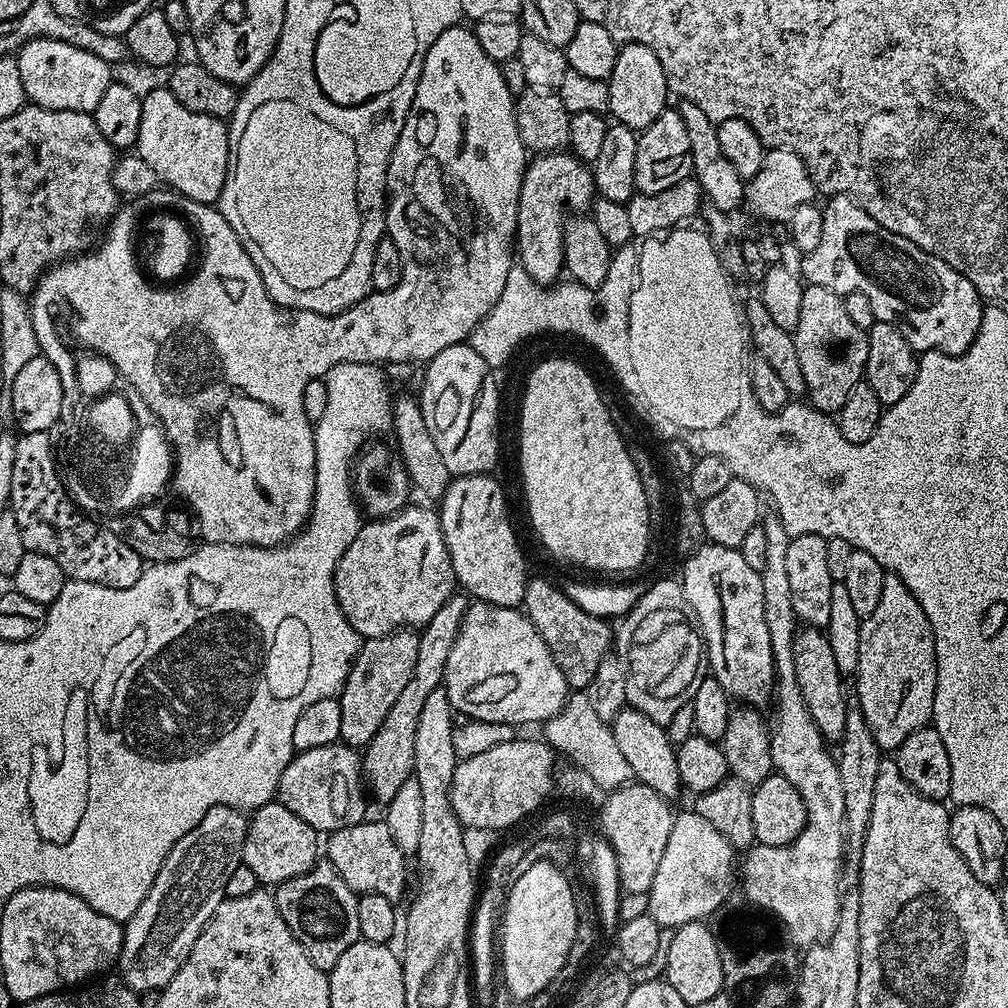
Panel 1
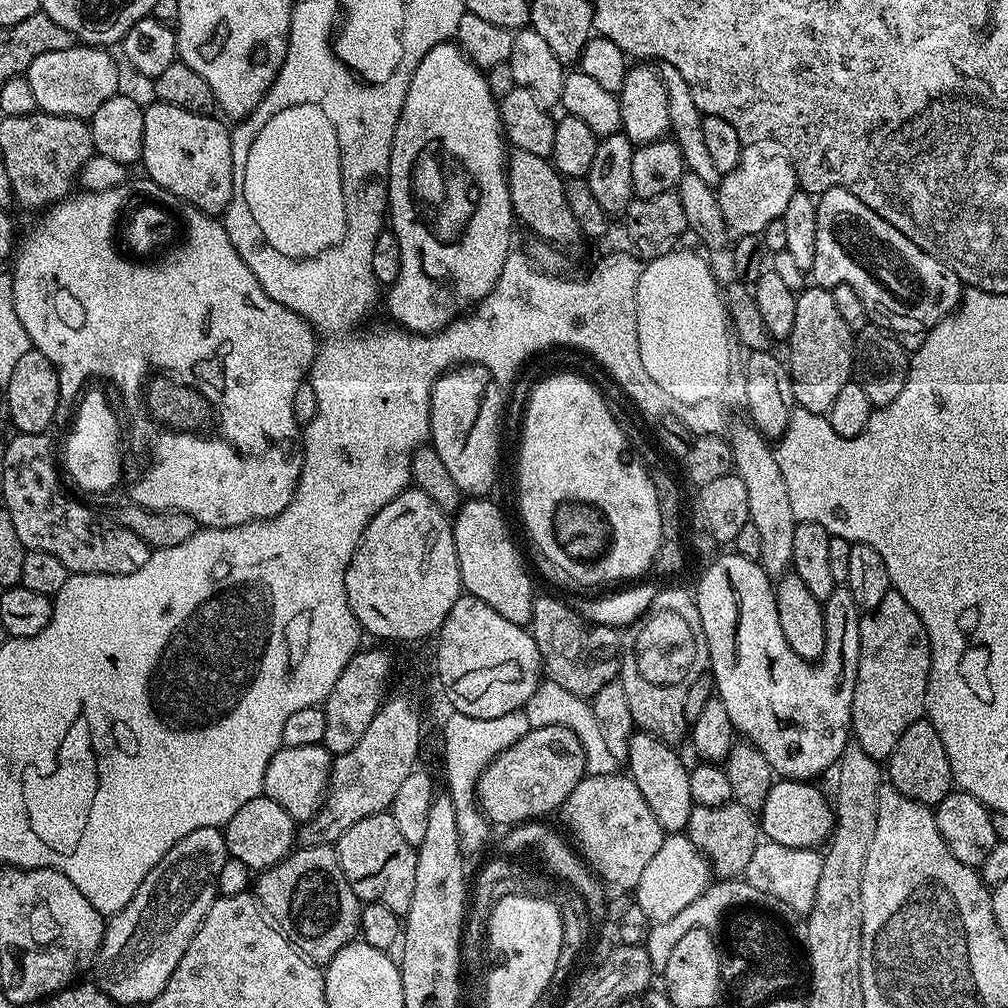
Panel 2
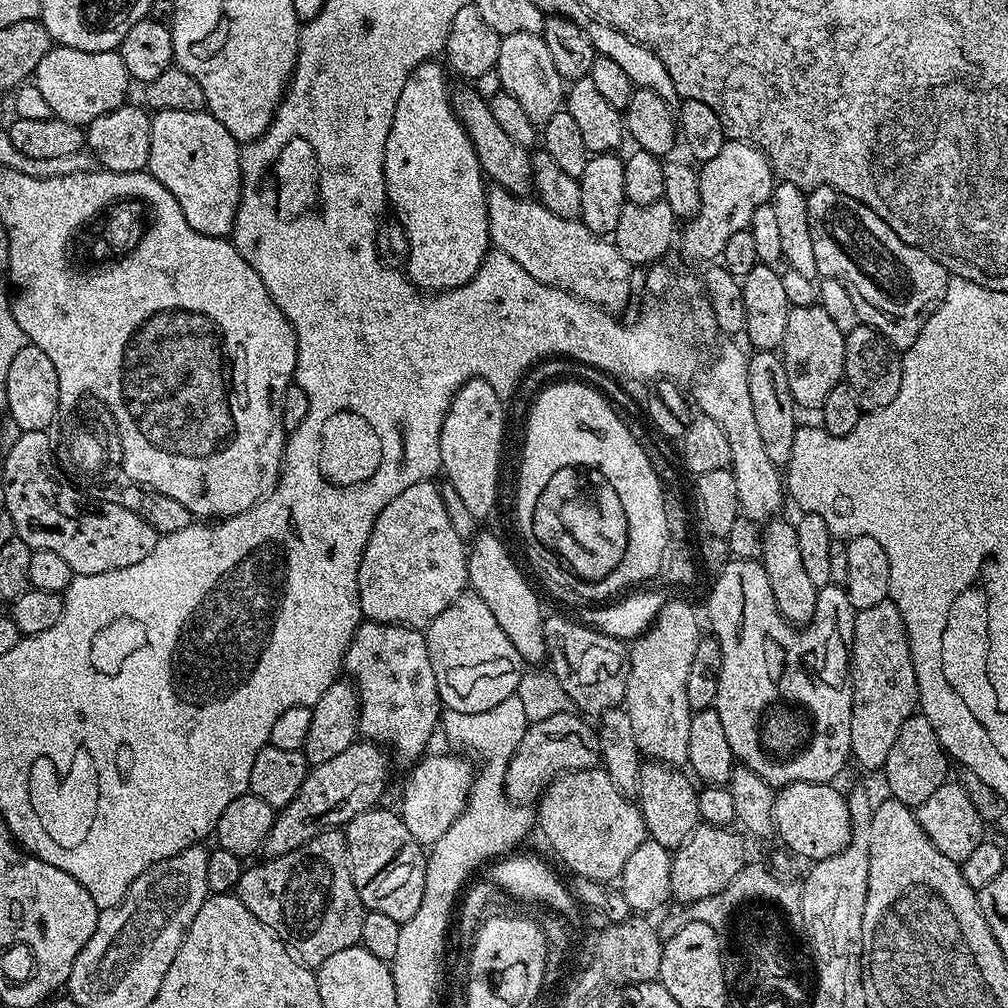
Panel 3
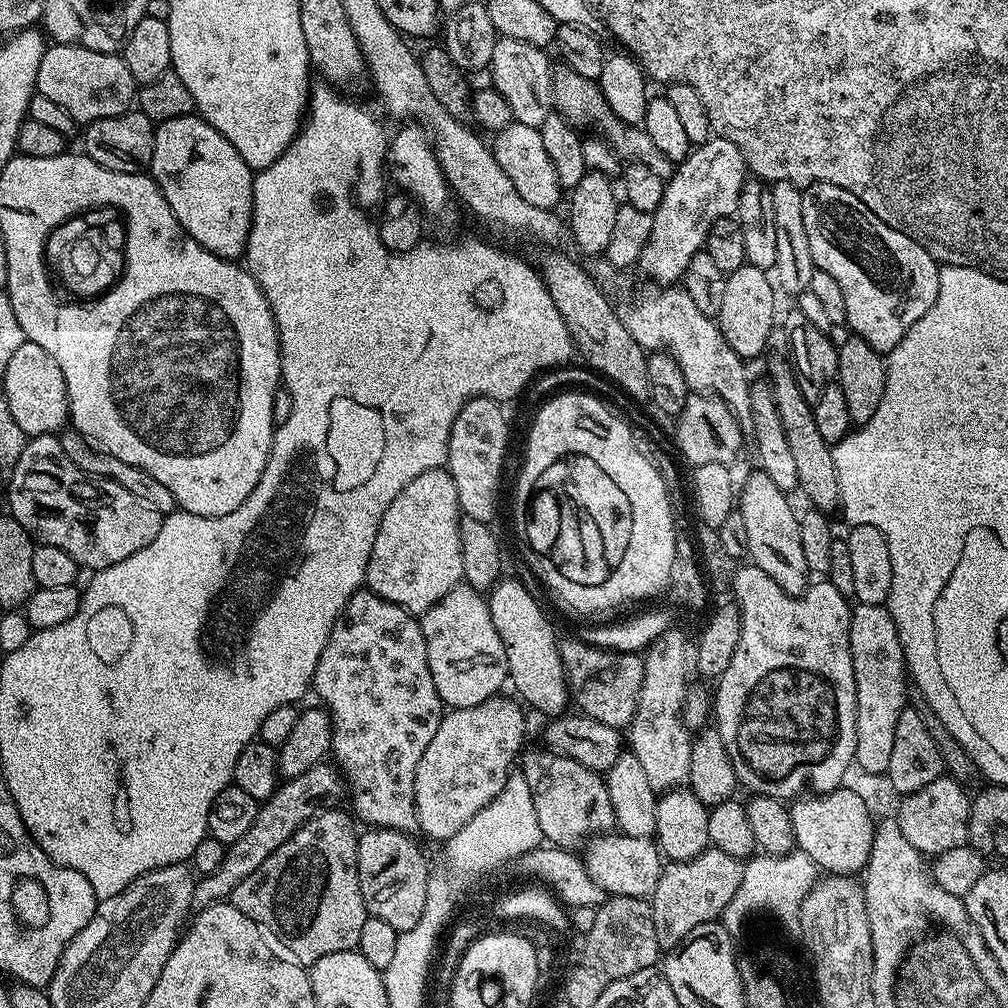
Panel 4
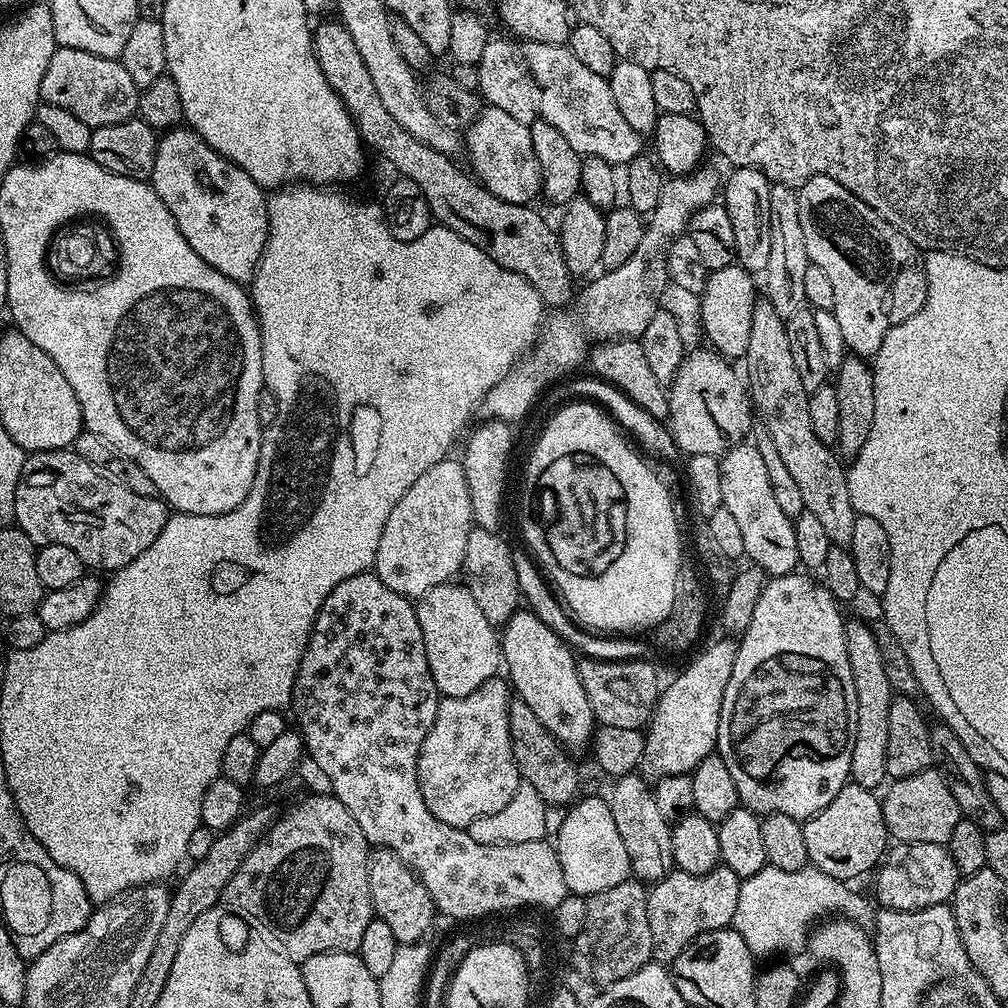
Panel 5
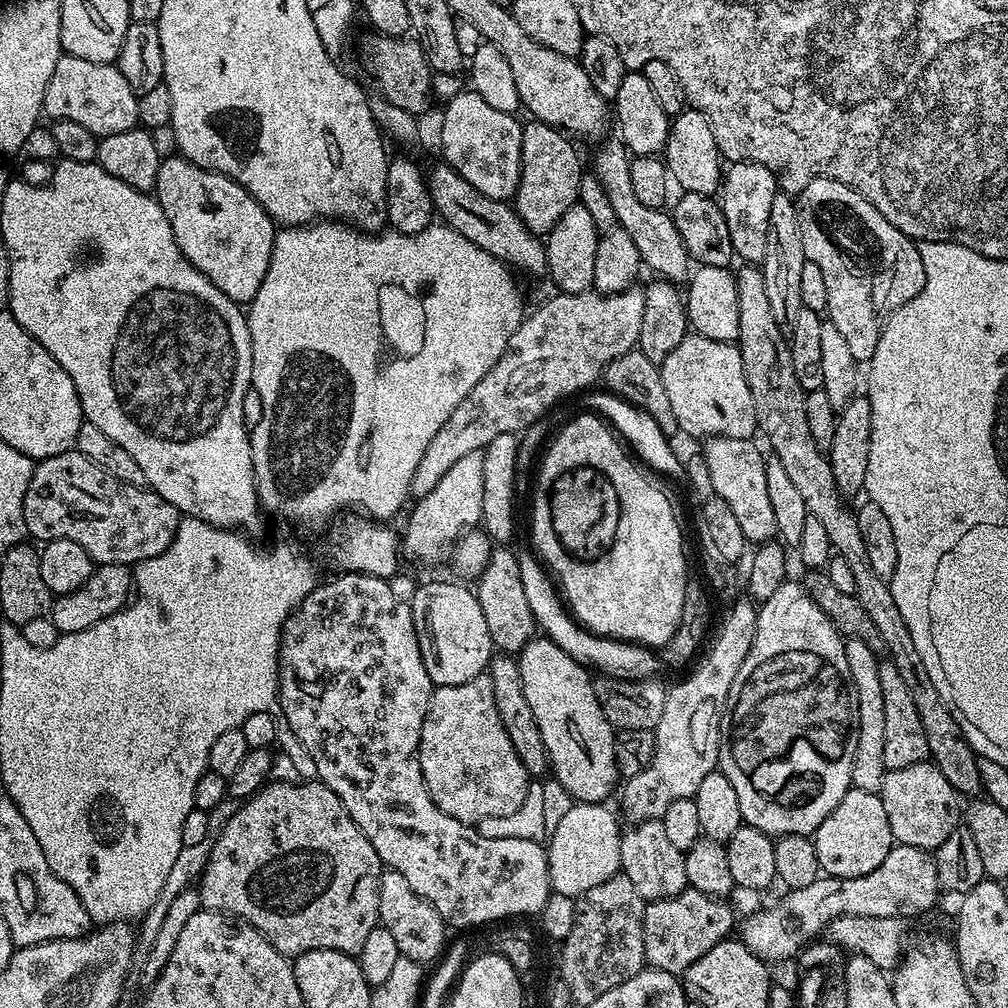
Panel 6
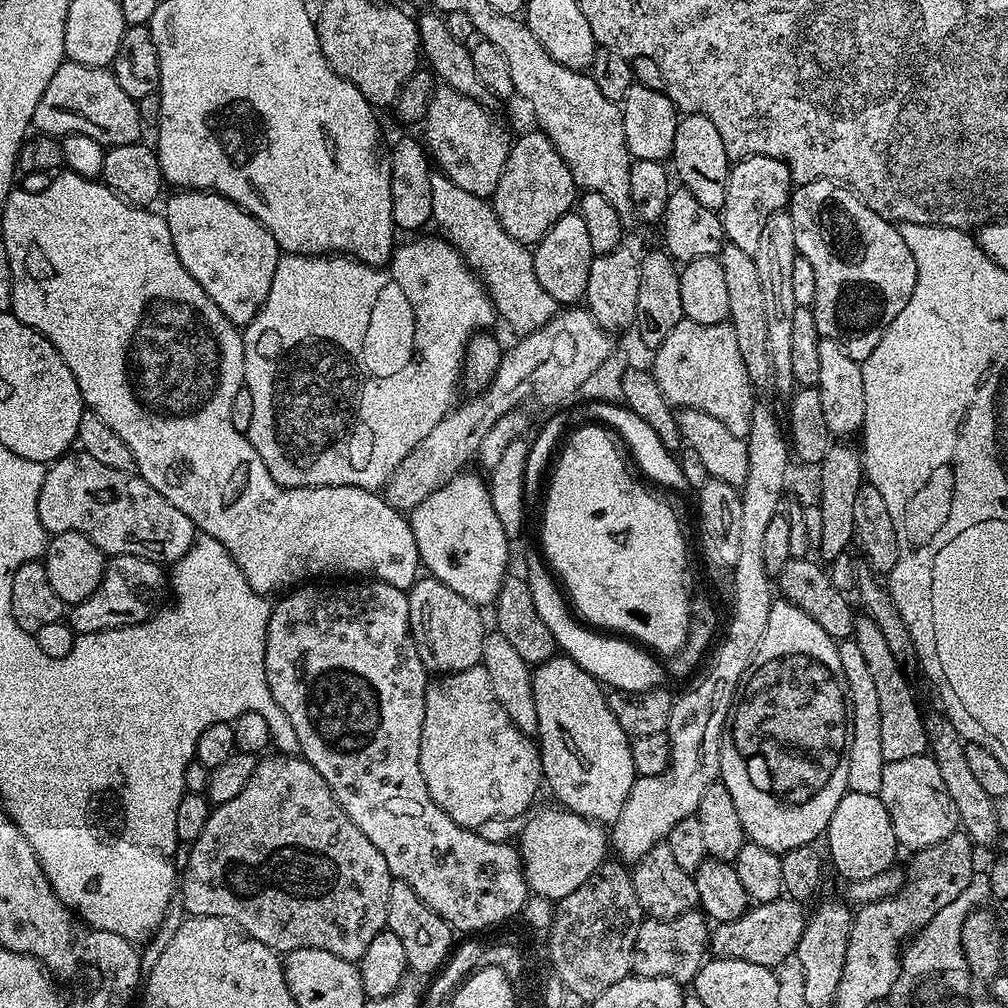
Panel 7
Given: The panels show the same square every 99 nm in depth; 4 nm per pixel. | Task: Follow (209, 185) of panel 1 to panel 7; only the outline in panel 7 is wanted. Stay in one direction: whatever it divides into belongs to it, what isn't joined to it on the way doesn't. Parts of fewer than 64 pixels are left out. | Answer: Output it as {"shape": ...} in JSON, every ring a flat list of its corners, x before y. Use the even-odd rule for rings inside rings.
{"shape":[[176,190,171,194,173,196,168,201,163,201,162,215,170,226,170,238,174,238,178,262,190,270,194,282,198,282,198,286,210,294,214,306,218,306,218,310,222,310,232,324,247,326,266,302,266,294,270,294,270,282,274,282,274,270,282,255,278,242,274,242,274,234,270,234,270,230,266,230,258,218,216,192]]}

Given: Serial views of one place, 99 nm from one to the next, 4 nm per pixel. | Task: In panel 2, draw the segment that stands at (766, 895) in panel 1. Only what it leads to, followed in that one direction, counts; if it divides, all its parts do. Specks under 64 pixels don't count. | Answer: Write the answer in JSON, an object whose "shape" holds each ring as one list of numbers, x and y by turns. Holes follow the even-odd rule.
{"shape":[[743,422,730,435,730,443,732,446,732,466,735,475,742,478,742,482,746,485,746,495,750,502,750,514,748,519,755,526,760,535,762,545,762,554,759,558,759,565,769,578,779,578,789,571,792,563,792,555,794,554,794,530,797,521,794,518,794,510,790,510,790,493,786,490,786,481,782,479,782,470,778,470,778,462,771,443,768,443,751,423],[771,842,757,843,750,862,746,862,743,879,758,894,764,892,773,896,780,904,793,908,796,912,807,914,812,911,814,898,818,890,818,878,822,878,824,857,816,848,791,848,778,846]]}

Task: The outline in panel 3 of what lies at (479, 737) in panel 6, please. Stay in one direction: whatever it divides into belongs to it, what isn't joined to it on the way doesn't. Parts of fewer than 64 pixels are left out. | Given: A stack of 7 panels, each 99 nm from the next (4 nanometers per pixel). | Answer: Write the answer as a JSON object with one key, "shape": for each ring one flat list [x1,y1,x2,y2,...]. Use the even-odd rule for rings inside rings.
{"shape":[[425,755,419,762,411,765,412,773,404,784,404,797,400,800,398,811,406,830,422,846,431,846,454,826,454,822,464,812,468,798,472,795,474,764,460,756]]}

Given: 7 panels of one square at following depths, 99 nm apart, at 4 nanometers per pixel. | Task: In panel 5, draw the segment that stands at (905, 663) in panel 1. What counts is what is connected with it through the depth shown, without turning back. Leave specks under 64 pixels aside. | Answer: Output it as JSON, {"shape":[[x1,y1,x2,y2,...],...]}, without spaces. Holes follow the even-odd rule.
{"shape":[[845,619,844,637,846,638,846,654,850,658,850,674,854,678,854,694,858,698,858,726,854,734,854,750,850,758,851,783,870,788,879,789,879,784,885,783,888,771,886,770,886,738,888,737,888,715,890,702,894,698,890,678,886,678,886,666,882,662,882,650,878,650,878,638,873,625,864,620]]}

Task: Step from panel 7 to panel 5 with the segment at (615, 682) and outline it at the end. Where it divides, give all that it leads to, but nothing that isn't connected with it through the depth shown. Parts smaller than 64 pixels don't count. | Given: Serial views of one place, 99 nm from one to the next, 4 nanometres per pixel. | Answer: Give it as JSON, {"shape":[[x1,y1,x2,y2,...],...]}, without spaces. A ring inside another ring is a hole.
{"shape":[[520,548,513,549,512,557,514,558,514,570,518,577,521,597,525,600,527,607,541,618,542,622,545,622,546,625,563,637,569,647,578,652,580,650,581,655,595,660,634,660,647,655,645,644,636,641,636,638,605,636,582,629,569,616,561,601,555,596,553,589,549,586,547,579,543,576,535,561,523,549,520,551]]}

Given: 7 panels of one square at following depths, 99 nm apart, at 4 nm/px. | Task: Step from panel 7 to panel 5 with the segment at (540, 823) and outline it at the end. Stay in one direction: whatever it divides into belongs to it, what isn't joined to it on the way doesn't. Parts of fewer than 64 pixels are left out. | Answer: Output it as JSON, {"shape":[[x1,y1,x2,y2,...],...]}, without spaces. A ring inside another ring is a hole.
{"shape":[[580,798,565,812,568,813,564,816,564,825,557,830,554,843,558,862,562,862,562,878,566,878,568,888,575,895,587,898,598,894,603,888,618,886,620,880,629,879,632,870,630,854,626,854,626,845,620,841,618,826,612,824,612,815,605,801,603,799,583,800,583,798]]}

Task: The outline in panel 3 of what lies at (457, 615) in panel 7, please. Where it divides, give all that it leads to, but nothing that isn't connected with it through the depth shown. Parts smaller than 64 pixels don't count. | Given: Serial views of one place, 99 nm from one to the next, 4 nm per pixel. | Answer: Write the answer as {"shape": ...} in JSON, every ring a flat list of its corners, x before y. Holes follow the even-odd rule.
{"shape":[[471,590,465,591,464,595,458,598,454,598,454,602,450,602,450,606,446,606,446,610,442,610,442,614,438,614,438,618,434,618,434,622,428,624,424,632,424,641,430,650,430,666,434,666,434,682,438,682,440,703,447,710,462,710,462,714,478,714,482,710,490,710,490,706,498,706,498,702,506,702,506,698,516,695,519,680,526,673,524,659,520,657,518,650,514,650,514,642,510,642,510,638,506,638,502,626,498,626,494,614,490,614,490,606,486,606,486,602,482,602,482,598,478,598,476,593]]}

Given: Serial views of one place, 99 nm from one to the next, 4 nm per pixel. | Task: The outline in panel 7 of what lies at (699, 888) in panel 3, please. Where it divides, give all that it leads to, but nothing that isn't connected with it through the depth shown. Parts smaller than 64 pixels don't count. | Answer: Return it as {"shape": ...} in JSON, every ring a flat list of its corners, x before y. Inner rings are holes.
{"shape":[[699,910,678,914,678,918,669,920,645,918,638,926,638,938,634,938,632,972,646,978,670,978,681,986,688,986,704,965,709,948,710,921]]}

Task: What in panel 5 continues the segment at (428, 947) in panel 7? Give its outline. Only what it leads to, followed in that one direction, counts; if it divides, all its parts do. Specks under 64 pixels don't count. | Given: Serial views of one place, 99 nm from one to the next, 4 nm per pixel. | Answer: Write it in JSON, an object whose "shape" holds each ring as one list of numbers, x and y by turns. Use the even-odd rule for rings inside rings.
{"shape":[[376,848,374,855,368,861,370,874,370,898,375,919,386,922,394,933,397,945,418,944,432,928,432,919,437,919,438,913,426,886,388,848]]}

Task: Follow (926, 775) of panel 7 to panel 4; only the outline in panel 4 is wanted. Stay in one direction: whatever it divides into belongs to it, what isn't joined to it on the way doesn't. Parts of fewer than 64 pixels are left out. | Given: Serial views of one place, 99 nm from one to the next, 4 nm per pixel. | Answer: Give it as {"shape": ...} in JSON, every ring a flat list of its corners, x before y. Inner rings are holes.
{"shape":[[945,774,939,776,930,786,922,786,922,790,914,790,899,802,900,813,894,819,902,830,906,842,914,846,926,858,941,856,946,850,954,850,968,842,968,810,969,793,958,781]]}

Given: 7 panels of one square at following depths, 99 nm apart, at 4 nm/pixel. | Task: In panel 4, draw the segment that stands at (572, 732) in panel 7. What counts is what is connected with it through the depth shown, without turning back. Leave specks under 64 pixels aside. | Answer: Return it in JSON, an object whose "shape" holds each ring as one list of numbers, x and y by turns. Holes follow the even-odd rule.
{"shape":[[501,578,487,593,486,599,490,618,494,618,494,630,498,630,498,638,502,638,506,650,508,680,516,687,515,695,529,709,537,708,545,712,545,717,555,718,567,709,564,707,569,707,568,679,562,666,558,635,534,597,534,592,519,578]]}

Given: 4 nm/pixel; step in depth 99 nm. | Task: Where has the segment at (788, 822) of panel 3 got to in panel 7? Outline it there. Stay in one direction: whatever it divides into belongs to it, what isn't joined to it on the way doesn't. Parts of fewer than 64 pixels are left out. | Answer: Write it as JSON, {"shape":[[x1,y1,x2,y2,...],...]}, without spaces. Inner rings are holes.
{"shape":[[845,792,830,818,830,826,826,833,827,840,826,854,830,859,831,867,832,864,836,867,837,874,844,879,844,882,874,878,889,871,895,865,892,863,896,860,898,845,894,826,879,796]]}

